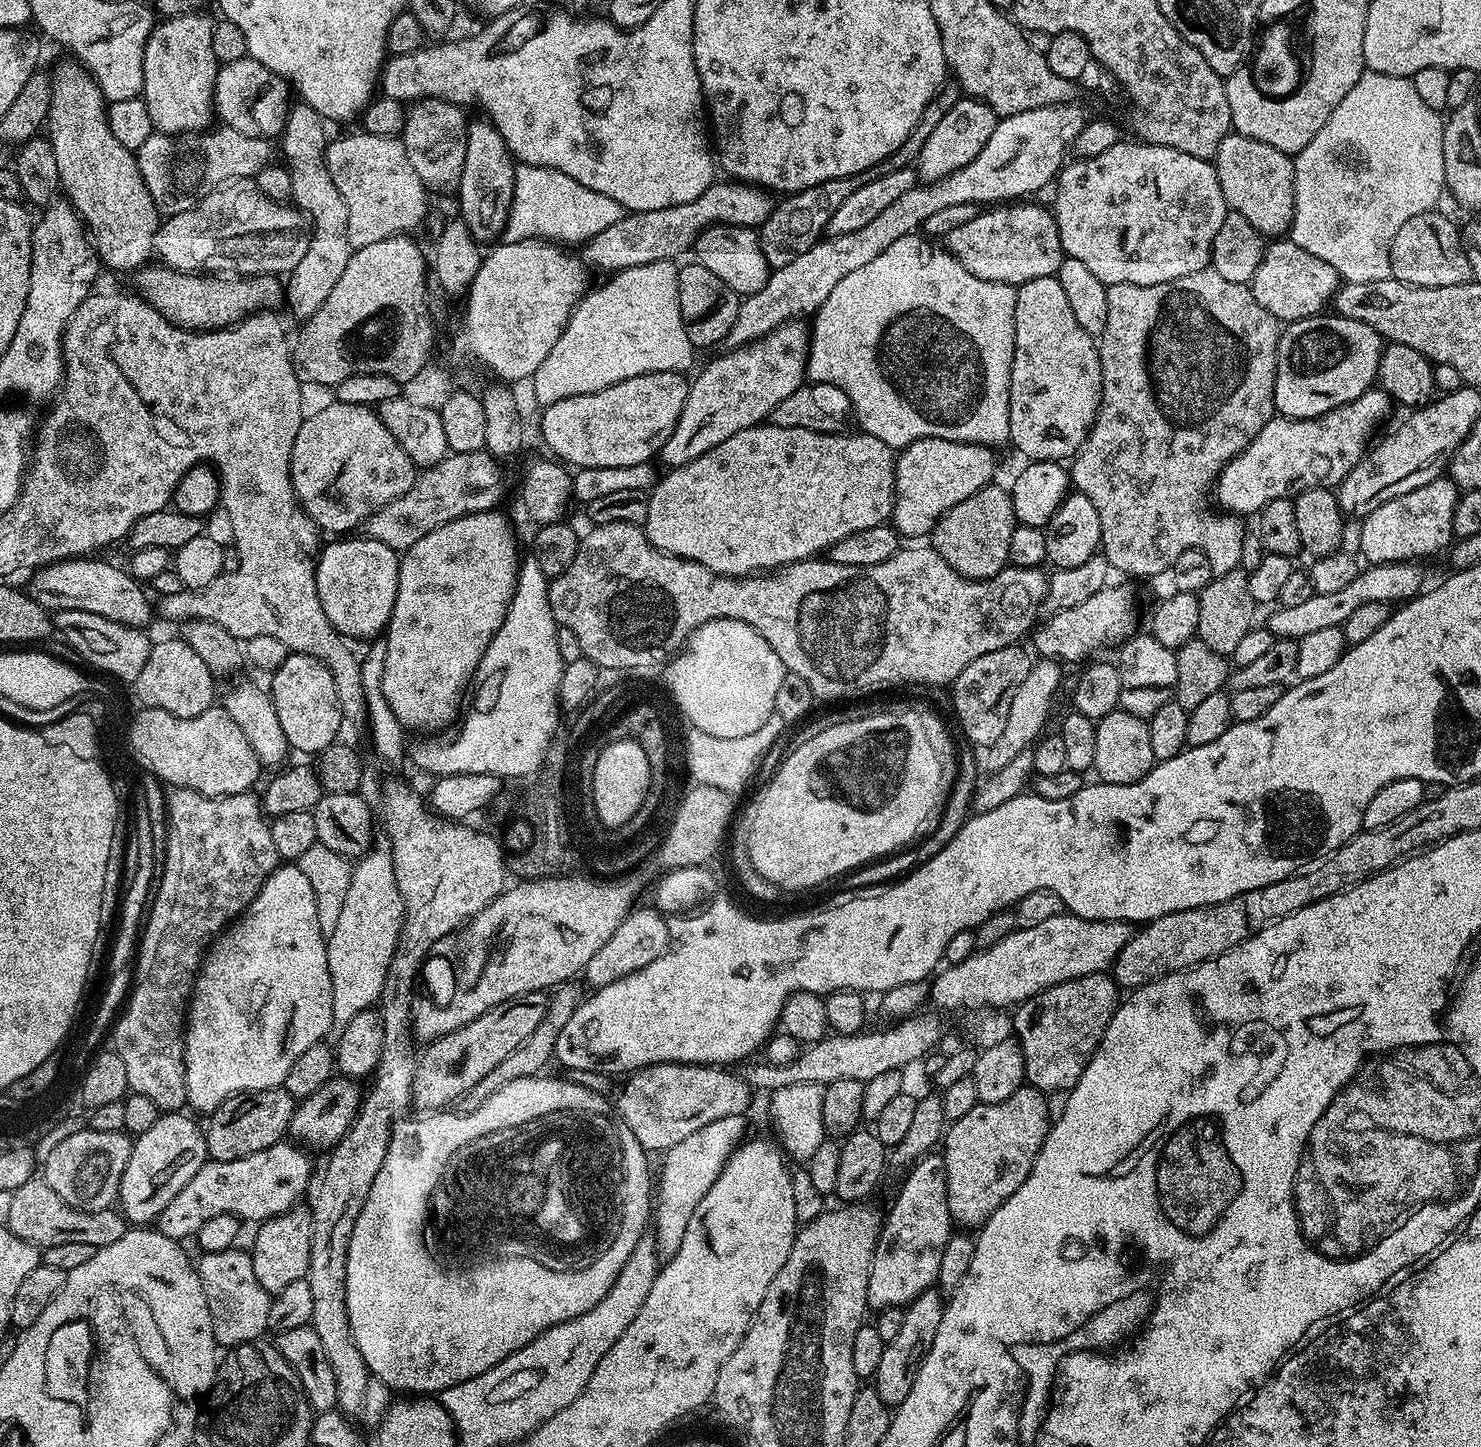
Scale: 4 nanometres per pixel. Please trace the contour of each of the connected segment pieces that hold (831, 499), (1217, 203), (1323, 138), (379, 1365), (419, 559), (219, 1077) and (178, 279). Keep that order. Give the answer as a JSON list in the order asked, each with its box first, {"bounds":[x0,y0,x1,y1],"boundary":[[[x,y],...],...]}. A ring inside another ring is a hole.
[{"bounds":[642,422,896,576],"boundary":[[[770,422],[755,424],[752,428],[738,430],[738,434],[730,434],[726,442],[718,442],[706,454],[694,458],[694,462],[686,462],[682,466],[665,471],[652,485],[648,492],[650,502],[650,514],[646,514],[646,522],[642,525],[644,533],[648,535],[648,541],[658,550],[662,550],[671,556],[677,556],[690,562],[698,562],[706,566],[719,576],[750,576],[763,574],[769,570],[785,568],[787,564],[793,564],[799,560],[811,560],[827,553],[842,538],[850,534],[858,534],[858,530],[870,530],[879,524],[888,524],[892,515],[892,507],[896,505],[896,456],[894,449],[886,446],[886,442],[878,442],[878,438],[867,434],[860,436],[848,436],[843,432],[815,432],[814,430],[802,430],[801,428],[787,428],[786,426],[774,426]]]},{"bounds":[1054,142,1230,286],"boundary":[[[1121,142],[1110,146],[1110,150],[1098,154],[1098,158],[1073,159],[1073,164],[1072,161],[1065,163],[1060,170],[1060,175],[1054,181],[1054,189],[1056,188],[1054,215],[1058,234],[1062,238],[1064,255],[1078,258],[1078,262],[1083,262],[1090,269],[1090,274],[1094,274],[1094,278],[1098,278],[1106,286],[1110,284],[1158,286],[1166,282],[1174,282],[1174,278],[1186,278],[1186,274],[1194,274],[1198,270],[1209,267],[1212,263],[1214,234],[1218,234],[1218,230],[1222,227],[1222,218],[1226,218],[1226,214],[1230,210],[1224,201],[1222,186],[1219,185],[1218,174],[1212,160],[1194,158],[1194,154],[1186,154],[1182,150],[1174,150],[1170,146],[1162,146],[1161,144],[1135,143]]]},{"bounds":[1290,71,1446,284],"boundary":[[[1365,71],[1363,76],[1354,82],[1354,90],[1334,106],[1334,114],[1326,118],[1326,126],[1310,138],[1310,142],[1302,151],[1295,153],[1292,161],[1294,170],[1294,214],[1292,215],[1292,226],[1290,239],[1295,242],[1306,254],[1314,254],[1314,258],[1322,258],[1326,266],[1332,266],[1340,275],[1341,281],[1349,284],[1358,282],[1382,282],[1392,275],[1390,270],[1390,246],[1394,242],[1394,234],[1423,212],[1433,211],[1440,200],[1440,195],[1445,195],[1446,185],[1444,182],[1444,159],[1442,158],[1442,138],[1444,137],[1444,120],[1441,113],[1430,110],[1426,102],[1414,90],[1411,79],[1407,76],[1391,76],[1390,74],[1378,74],[1377,72]]]},{"bounds":[346,1074,654,1394],"boundary":[[[541,1074],[530,1078],[514,1078],[514,1082],[506,1082],[498,1094],[490,1094],[482,1106],[478,1106],[472,1112],[461,1112],[459,1110],[432,1110],[427,1114],[420,1114],[417,1120],[401,1118],[396,1121],[392,1128],[392,1141],[386,1150],[386,1158],[382,1158],[382,1170],[378,1170],[378,1178],[374,1178],[374,1186],[370,1186],[370,1194],[354,1222],[354,1230],[350,1234],[350,1246],[348,1247],[348,1257],[346,1258],[346,1314],[350,1318],[350,1330],[352,1331],[354,1342],[358,1350],[361,1351],[362,1358],[368,1367],[369,1373],[376,1376],[388,1388],[397,1388],[400,1394],[439,1394],[446,1391],[450,1386],[458,1386],[470,1378],[478,1378],[478,1374],[486,1374],[498,1362],[502,1362],[510,1354],[514,1354],[522,1346],[526,1346],[538,1334],[544,1332],[552,1324],[560,1324],[563,1320],[572,1320],[575,1316],[580,1316],[586,1310],[593,1308],[602,1302],[614,1286],[622,1266],[634,1254],[634,1246],[646,1235],[647,1226],[650,1224],[650,1217],[654,1212],[654,1176],[648,1173],[649,1153],[634,1138],[630,1126],[616,1111],[613,1101],[607,1095],[586,1090],[586,1086],[578,1086],[566,1078],[560,1080],[556,1076]]]},{"bounds":[382,510,521,729],"boundary":[[[500,510],[454,518],[454,522],[438,526],[438,530],[430,530],[426,538],[418,538],[418,542],[400,556],[398,594],[383,641],[386,666],[382,689],[405,729],[444,728],[461,715],[462,701],[473,683],[478,662],[494,634],[498,634],[508,604],[516,593],[521,559],[521,553],[516,553],[512,524]]]},{"bounds":[184,862,332,1114],"boundary":[[[284,862],[266,878],[248,907],[212,941],[196,973],[184,1030],[187,1107],[210,1114],[231,1096],[281,1087],[298,1054],[321,1043],[331,1033],[332,1021],[328,941],[318,924],[314,889],[295,863]]]},{"bounds":[135,262,286,330],"boundary":[[[156,262],[135,273],[135,291],[158,309],[172,324],[193,330],[226,328],[254,312],[276,310],[286,296],[286,288],[275,275],[221,278],[216,274],[179,272]]]}]

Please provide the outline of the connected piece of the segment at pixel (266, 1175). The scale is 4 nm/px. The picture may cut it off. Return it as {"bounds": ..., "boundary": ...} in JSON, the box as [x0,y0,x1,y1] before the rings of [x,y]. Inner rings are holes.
{"bounds":[158,1142,312,1242],"boundary":[[[281,1142],[270,1146],[266,1150],[258,1150],[258,1154],[250,1154],[246,1158],[237,1160],[214,1160],[209,1159],[208,1163],[174,1194],[174,1199],[170,1201],[170,1206],[162,1212],[158,1221],[158,1231],[166,1234],[170,1238],[184,1242],[187,1236],[195,1237],[200,1227],[210,1218],[218,1215],[234,1215],[241,1221],[256,1220],[263,1222],[274,1218],[278,1214],[288,1212],[291,1208],[297,1207],[304,1196],[304,1191],[308,1188],[308,1183],[312,1180],[312,1160],[304,1152],[305,1149],[296,1142]]]}

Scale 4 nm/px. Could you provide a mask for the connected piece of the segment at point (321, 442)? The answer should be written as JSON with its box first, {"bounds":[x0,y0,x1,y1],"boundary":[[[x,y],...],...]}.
{"bounds":[292,403,418,534],"boundary":[[[331,403],[305,418],[298,430],[298,438],[294,438],[292,485],[301,508],[317,529],[332,532],[328,534],[348,534],[351,528],[359,529],[382,506],[406,494],[406,490],[414,486],[418,469],[383,425],[376,410],[357,404]]]}

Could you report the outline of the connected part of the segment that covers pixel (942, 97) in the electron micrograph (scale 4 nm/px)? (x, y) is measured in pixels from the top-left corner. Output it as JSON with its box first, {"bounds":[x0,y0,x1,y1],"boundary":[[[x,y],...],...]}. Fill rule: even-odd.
{"bounds":[758,82,961,270],"boundary":[[[946,82],[936,91],[934,98],[926,102],[926,110],[922,110],[922,118],[918,118],[918,126],[910,130],[910,138],[906,138],[906,142],[902,142],[902,146],[898,146],[894,154],[882,158],[874,166],[853,176],[834,178],[830,182],[822,182],[818,186],[810,186],[801,192],[785,195],[781,199],[784,201],[781,204],[779,201],[773,207],[770,218],[766,218],[764,225],[758,229],[762,254],[766,254],[769,269],[775,270],[787,266],[789,262],[794,262],[794,258],[798,258],[798,254],[806,254],[810,246],[818,243],[825,235],[834,210],[838,210],[838,206],[842,206],[842,202],[846,202],[846,198],[850,198],[850,194],[854,194],[858,186],[866,186],[866,182],[874,182],[874,178],[883,178],[885,174],[902,170],[915,162],[922,146],[926,146],[926,138],[930,138],[931,132],[938,127],[938,122],[942,122],[942,118],[946,118],[946,114],[954,110],[954,106],[961,98],[960,85],[955,82]]]}

